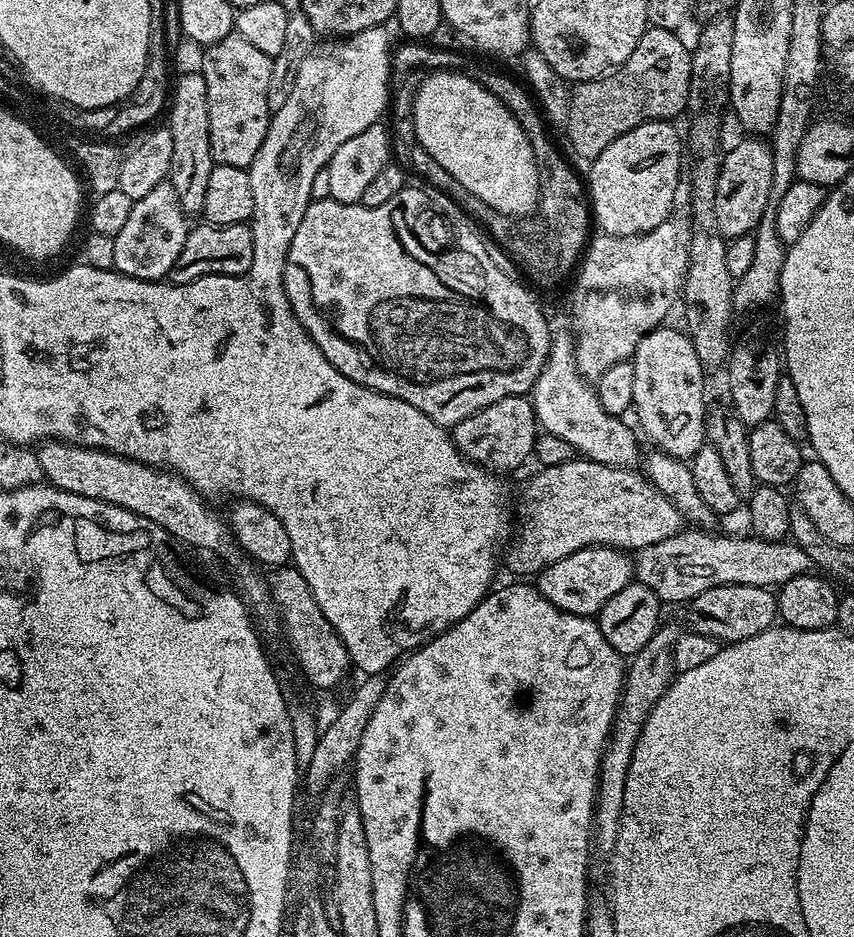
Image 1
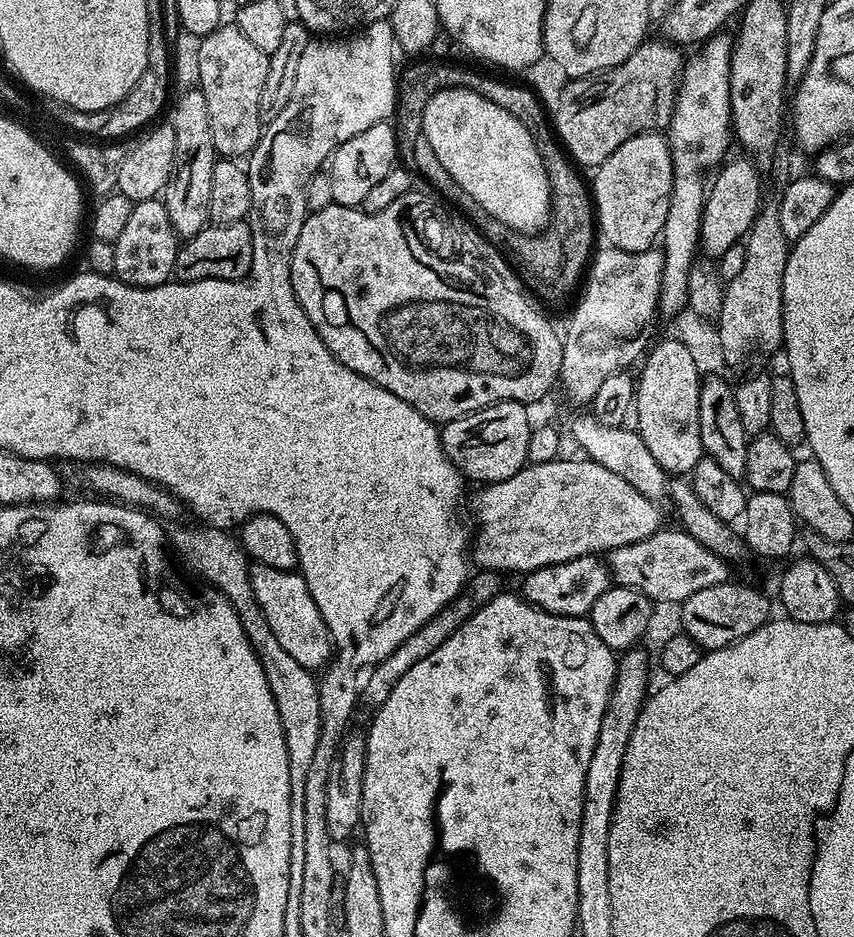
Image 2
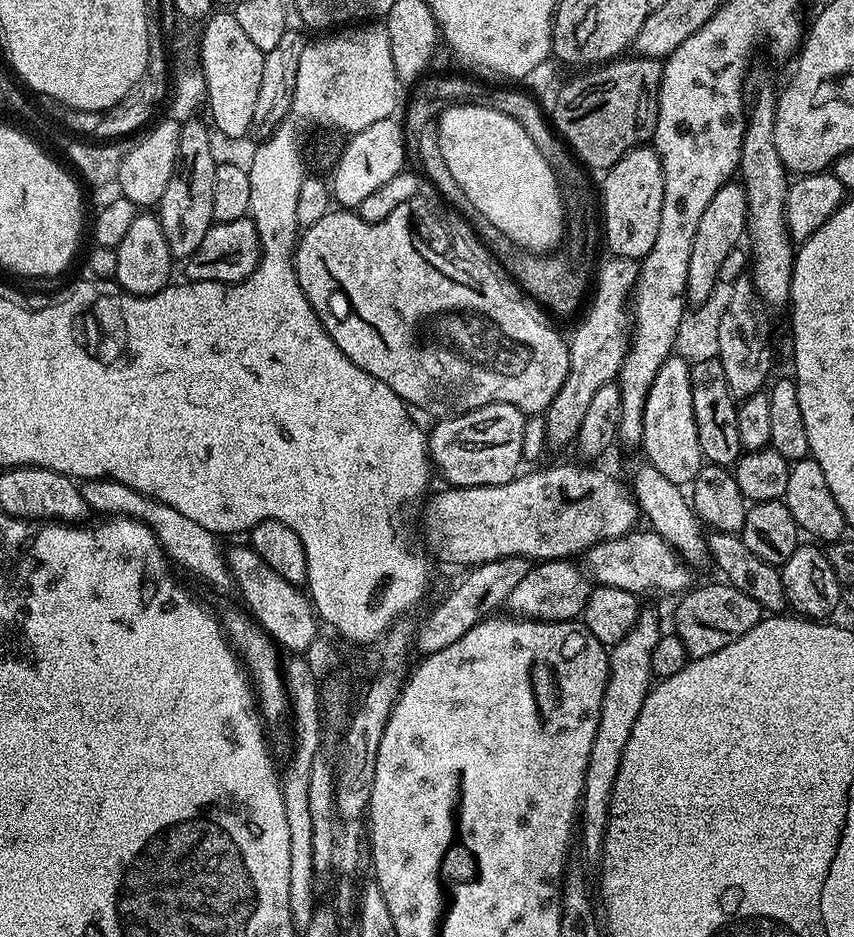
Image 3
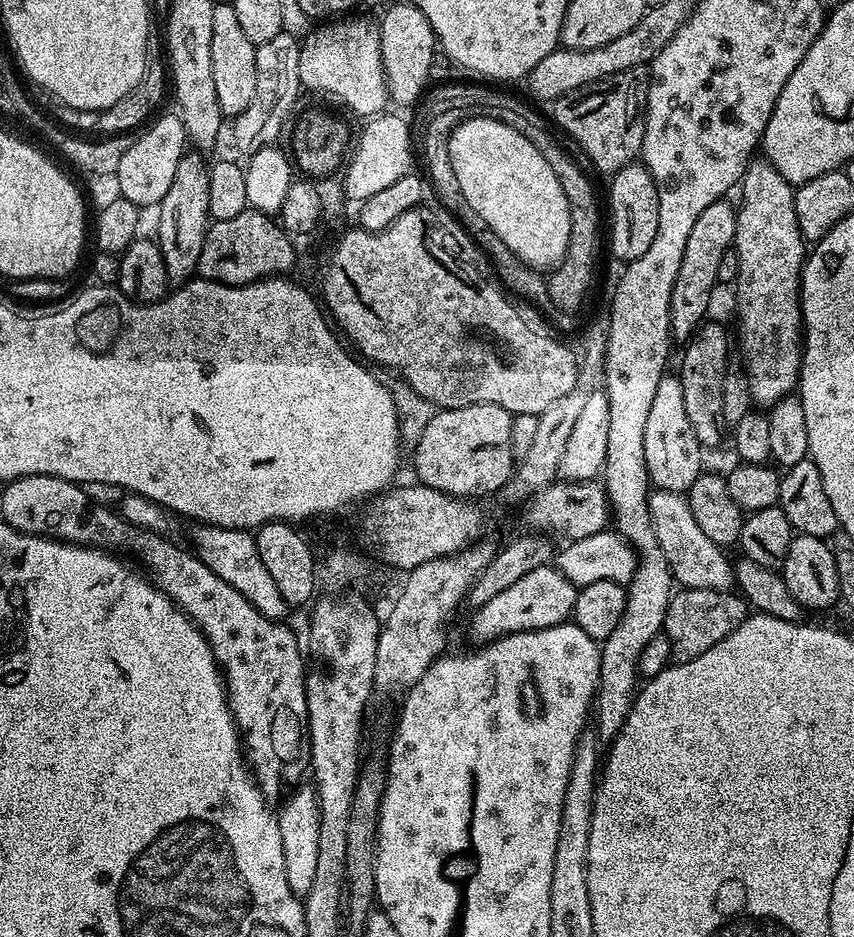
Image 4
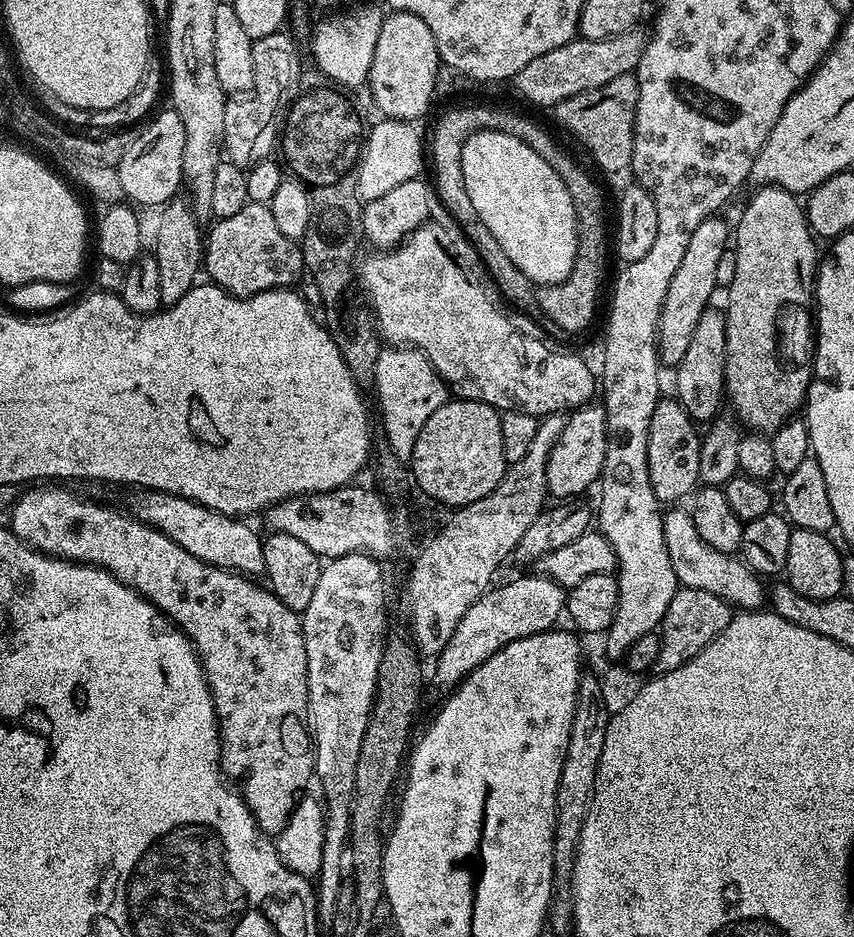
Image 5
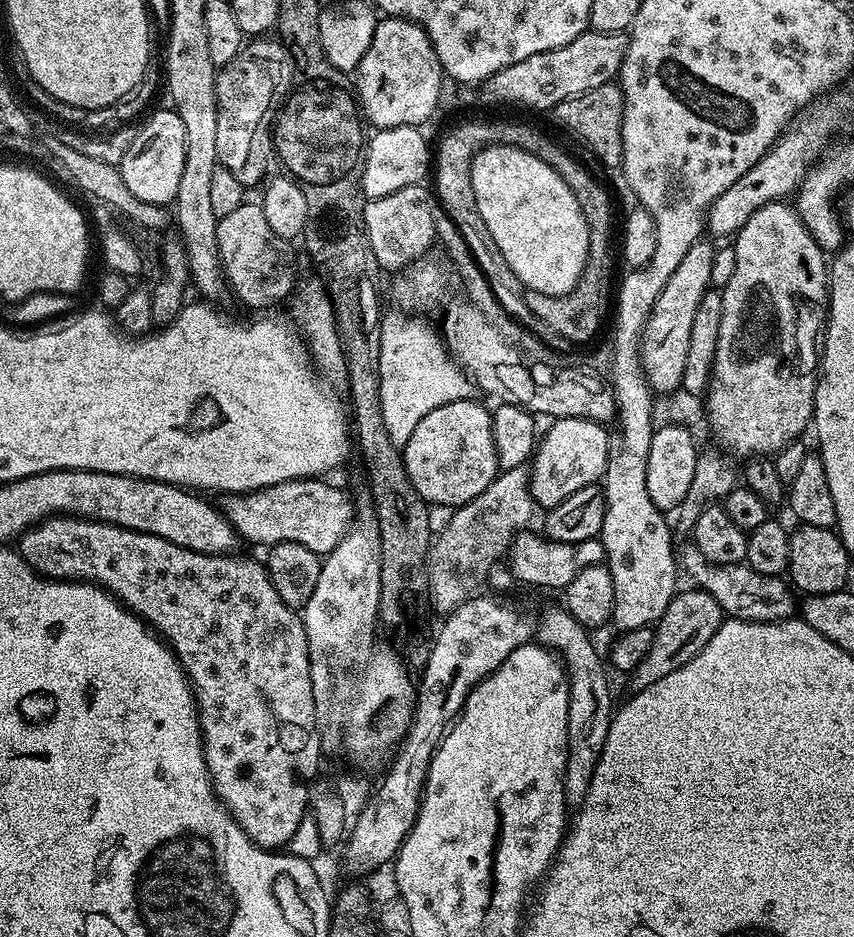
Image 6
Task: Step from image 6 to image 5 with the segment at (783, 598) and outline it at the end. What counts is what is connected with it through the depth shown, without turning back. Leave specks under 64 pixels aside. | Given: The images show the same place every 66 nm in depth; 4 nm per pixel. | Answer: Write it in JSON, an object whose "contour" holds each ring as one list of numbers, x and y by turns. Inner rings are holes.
{"contour":[[672,506,664,512,664,533,670,562,674,567,677,583,681,587,709,591,722,598,735,609,757,611,766,602,766,586,761,577,735,555,718,551,702,542,698,530,694,530,691,511,684,506]]}

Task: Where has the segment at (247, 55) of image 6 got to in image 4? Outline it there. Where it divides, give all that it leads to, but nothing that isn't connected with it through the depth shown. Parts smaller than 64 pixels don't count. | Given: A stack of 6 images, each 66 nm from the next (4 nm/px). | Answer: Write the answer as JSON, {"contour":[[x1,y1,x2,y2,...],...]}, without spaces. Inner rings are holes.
{"contour":[[285,30,278,34,278,38,270,38,270,42,262,42,256,45,256,93,246,106,244,113,235,117,231,121,232,132,236,135,236,140,245,148,245,153,251,154,260,148,267,148,277,143,276,139,280,136,280,119,284,116,284,104,292,104,302,93,300,83,300,45,299,39,295,40,290,34,291,31]]}

